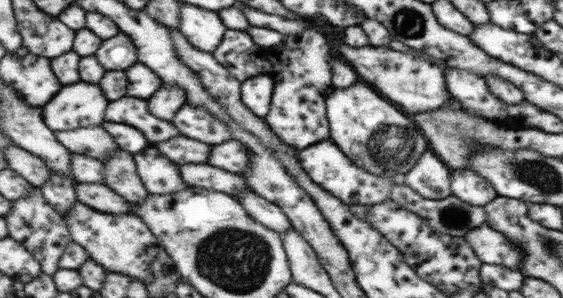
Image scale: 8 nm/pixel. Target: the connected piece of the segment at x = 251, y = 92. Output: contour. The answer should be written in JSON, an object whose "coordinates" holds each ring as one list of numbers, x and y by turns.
{"coordinates":[[260,75,241,82,241,101,256,116,265,117,271,107,274,83,270,75]]}

